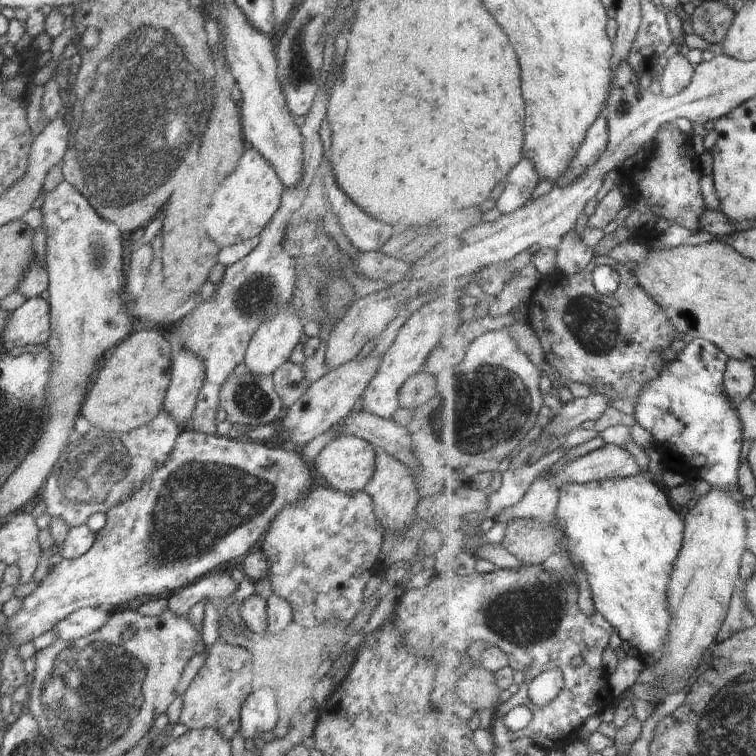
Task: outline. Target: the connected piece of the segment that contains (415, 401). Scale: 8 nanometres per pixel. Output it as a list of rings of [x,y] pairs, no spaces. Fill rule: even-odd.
[[[420,370],[414,376],[410,376],[398,391],[399,407],[404,410],[413,410],[428,401],[433,401],[438,393],[439,377],[426,370]]]

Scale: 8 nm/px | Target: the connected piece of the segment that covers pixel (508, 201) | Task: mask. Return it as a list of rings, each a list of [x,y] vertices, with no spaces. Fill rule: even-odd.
[[[530,158],[522,160],[501,187],[497,208],[503,215],[520,210],[532,201],[532,196],[540,183],[541,176],[536,168],[536,162]]]

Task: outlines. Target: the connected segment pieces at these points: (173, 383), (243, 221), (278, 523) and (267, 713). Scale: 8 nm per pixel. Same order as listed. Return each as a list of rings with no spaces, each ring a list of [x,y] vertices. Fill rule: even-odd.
[[[182,348],[174,351],[172,376],[163,407],[182,430],[190,429],[204,377],[204,364],[194,352]]]
[[[246,145],[238,166],[228,174],[210,198],[210,208],[204,215],[202,226],[218,248],[244,242],[260,235],[281,203],[285,186],[272,166],[254,147]]]
[[[315,460],[306,462],[314,481],[312,490],[298,502],[282,508],[274,522],[270,522],[257,548],[266,555],[269,564],[268,578],[274,595],[284,598],[293,612],[293,620],[300,626],[334,624],[348,628],[356,614],[363,610],[364,590],[372,575],[381,573],[386,566],[380,563],[384,530],[376,522],[374,503],[364,491],[345,493],[325,485],[314,466]]]
[[[255,688],[246,698],[239,712],[238,732],[244,740],[262,738],[262,734],[272,731],[278,722],[278,705],[274,690]]]

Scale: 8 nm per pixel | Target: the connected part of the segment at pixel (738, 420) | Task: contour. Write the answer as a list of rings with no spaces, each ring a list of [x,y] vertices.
[[[706,337],[694,339],[679,354],[679,357],[668,363],[662,376],[650,380],[642,392],[635,406],[633,416],[637,422],[654,438],[656,447],[664,446],[670,452],[676,452],[682,462],[690,462],[690,470],[698,470],[713,490],[724,490],[724,492],[736,492],[738,490],[738,470],[742,464],[742,448],[746,440],[744,422],[738,402],[728,394],[726,390],[725,372],[729,365],[729,354],[722,350],[717,344],[710,342]]]

